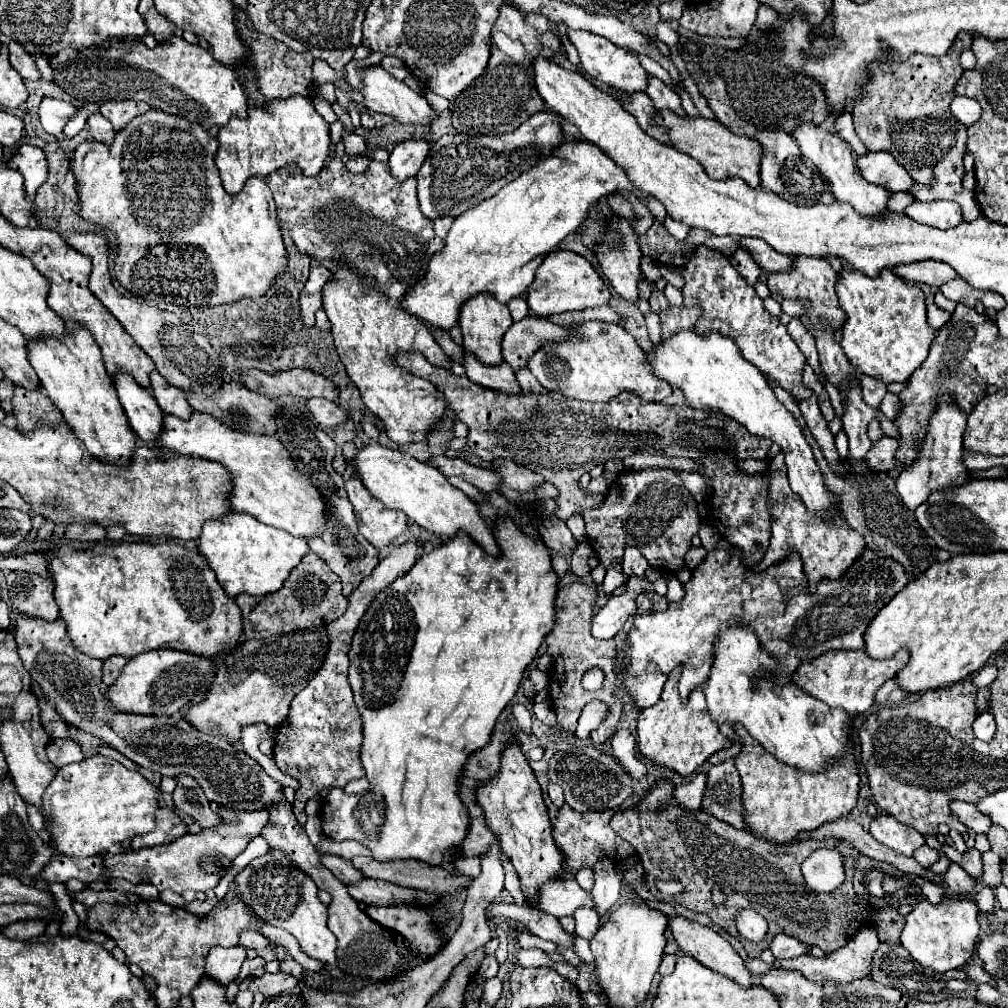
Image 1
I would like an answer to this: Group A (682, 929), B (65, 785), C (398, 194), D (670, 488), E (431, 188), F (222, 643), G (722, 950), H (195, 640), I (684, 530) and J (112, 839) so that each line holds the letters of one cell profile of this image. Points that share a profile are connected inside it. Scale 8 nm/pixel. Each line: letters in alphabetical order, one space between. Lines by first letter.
A G
B J
C
D I
E
F H

